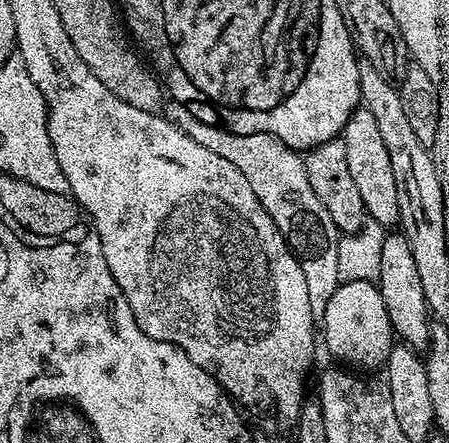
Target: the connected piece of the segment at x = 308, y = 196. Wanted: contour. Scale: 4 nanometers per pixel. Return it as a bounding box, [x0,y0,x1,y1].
[166,103,341,319]

